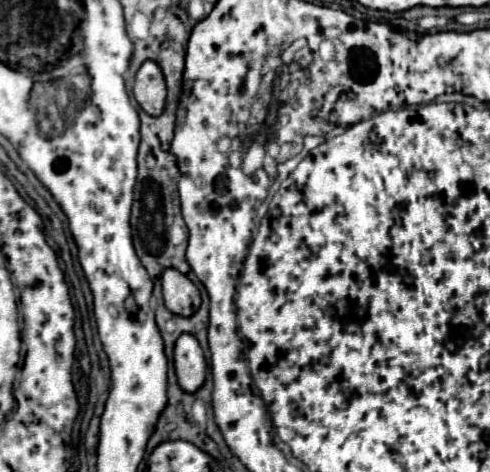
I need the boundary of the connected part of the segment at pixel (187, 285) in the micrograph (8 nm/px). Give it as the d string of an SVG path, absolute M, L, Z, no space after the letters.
M165 269L161 275L161 285L165 305L171 313L189 317L199 309L201 305L199 289L177 269Z

